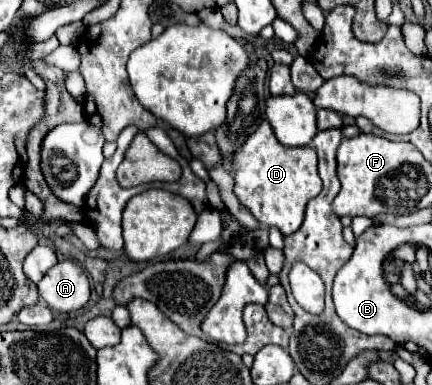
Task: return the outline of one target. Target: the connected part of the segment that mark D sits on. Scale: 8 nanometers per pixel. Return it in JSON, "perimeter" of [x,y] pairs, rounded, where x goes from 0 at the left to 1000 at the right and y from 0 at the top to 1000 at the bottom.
{"perimeter":[[[609,314],[535,418],[535,455],[544,465],[544,506],[590,558],[604,590],[641,590],[655,610],[683,605],[701,579],[706,532],[734,512],[748,475],[734,449],[734,403],[725,382],[655,382],[623,314]]]}

